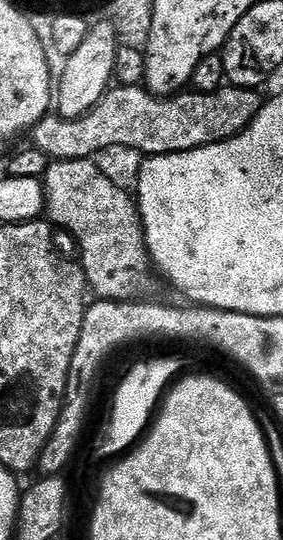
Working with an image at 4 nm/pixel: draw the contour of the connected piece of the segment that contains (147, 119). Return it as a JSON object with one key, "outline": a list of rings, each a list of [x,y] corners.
{"outline":[[[141,84],[111,87],[106,94],[84,114],[83,117],[68,119],[57,115],[47,115],[40,118],[32,130],[33,148],[39,149],[55,161],[85,161],[98,156],[100,151],[108,147],[132,147],[137,153],[159,157],[169,153],[187,153],[200,147],[208,147],[212,143],[220,143],[232,139],[240,131],[244,131],[256,119],[264,104],[264,97],[258,89],[237,89],[223,87],[214,89],[211,93],[190,93],[183,91],[173,97],[153,97]]]}

